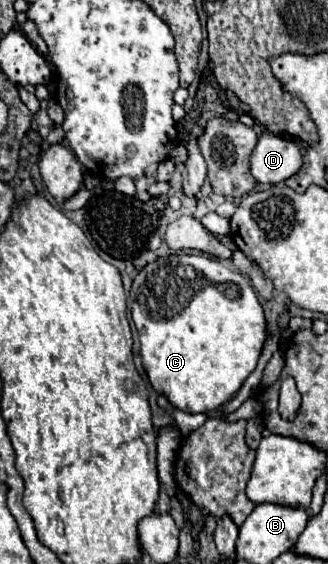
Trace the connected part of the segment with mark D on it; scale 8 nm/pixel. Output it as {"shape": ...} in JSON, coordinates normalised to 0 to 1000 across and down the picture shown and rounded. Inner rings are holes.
{"shape":[[[808,236],[765,275],[765,310],[784,324],[857,324],[918,296],[912,261],[863,243]]]}

